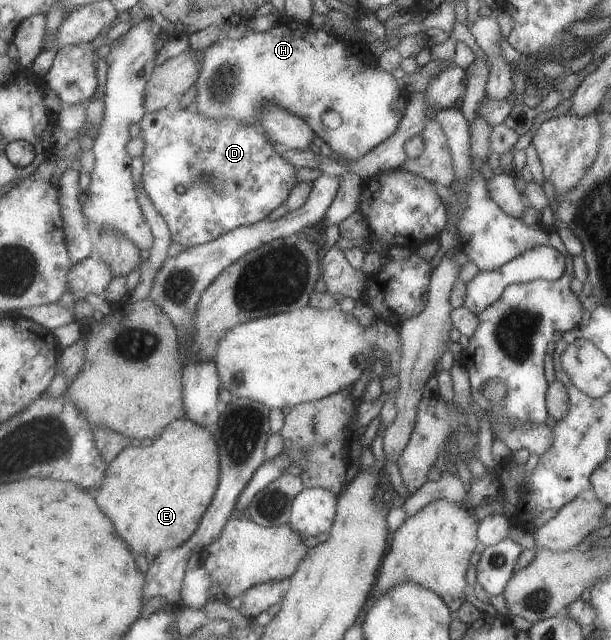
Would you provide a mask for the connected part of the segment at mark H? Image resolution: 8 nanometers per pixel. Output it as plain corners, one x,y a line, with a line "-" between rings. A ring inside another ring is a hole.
297,20
282,26
277,24
269,32
247,29
240,39
220,38
205,51
195,52
203,58
204,72
201,72
197,82
199,97
195,107
203,116
209,120
233,118
237,122
251,124
265,134
259,122
259,108
263,108
263,104
275,104
306,120
318,142
326,142
343,160
359,160
387,138
395,136
393,132
398,129
407,108
409,92
406,85
380,66
378,58
368,46
363,42
342,39
332,31
327,32

